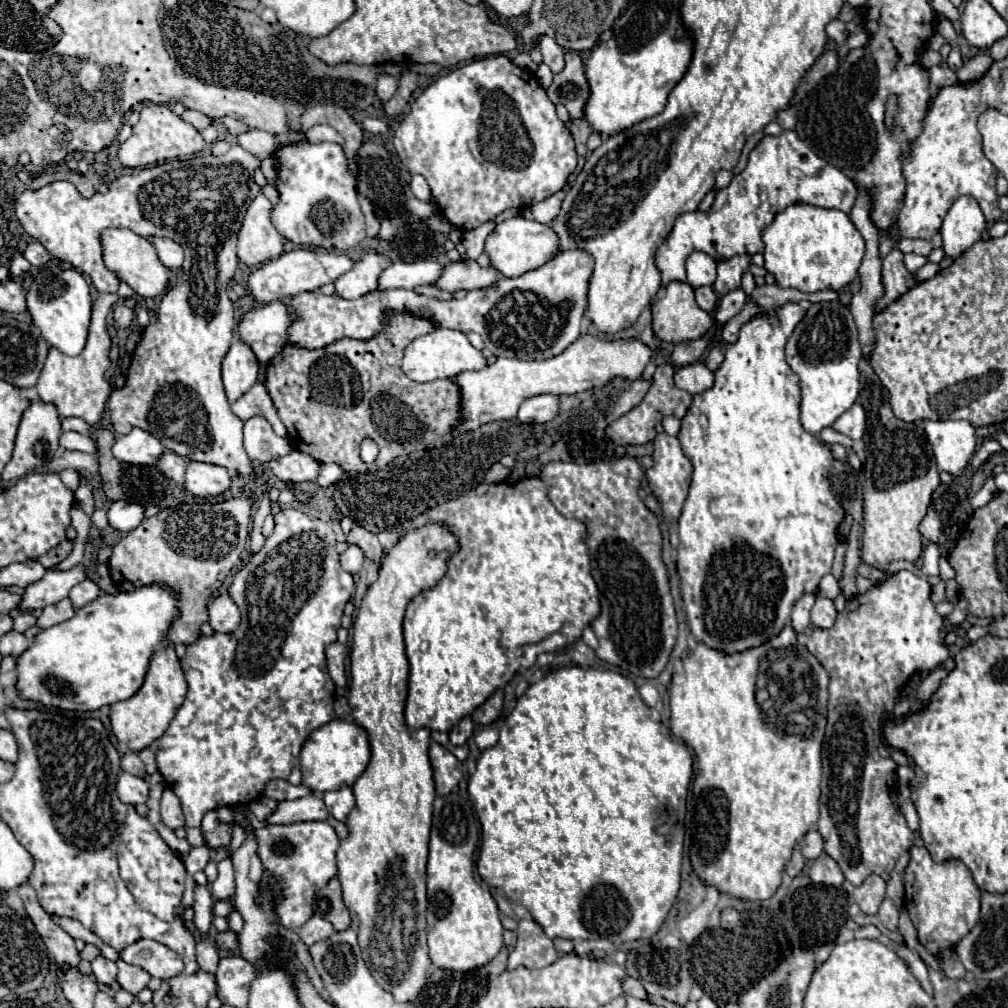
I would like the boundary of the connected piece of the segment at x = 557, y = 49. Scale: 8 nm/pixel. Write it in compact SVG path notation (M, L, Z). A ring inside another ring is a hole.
M546 35L540 39L540 49L542 49L544 63L552 69L552 73L562 71L562 67L564 67L564 49L552 37L546 37Z

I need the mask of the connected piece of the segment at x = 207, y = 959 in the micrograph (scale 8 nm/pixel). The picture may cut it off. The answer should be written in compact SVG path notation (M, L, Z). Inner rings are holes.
M200 939L196 943L196 961L198 961L200 969L204 969L206 973L216 973L218 959L220 959L218 951L210 939Z

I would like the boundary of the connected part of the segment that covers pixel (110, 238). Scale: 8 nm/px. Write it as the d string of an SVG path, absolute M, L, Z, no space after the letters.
M104 229L100 233L102 257L108 271L112 271L120 281L128 283L140 297L158 297L168 287L168 269L158 263L154 247L148 239L132 233L130 229Z

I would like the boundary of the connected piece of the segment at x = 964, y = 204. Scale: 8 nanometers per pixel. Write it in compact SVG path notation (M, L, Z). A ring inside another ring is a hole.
M960 197L948 209L940 235L946 257L958 259L966 253L984 233L986 219L972 197Z

